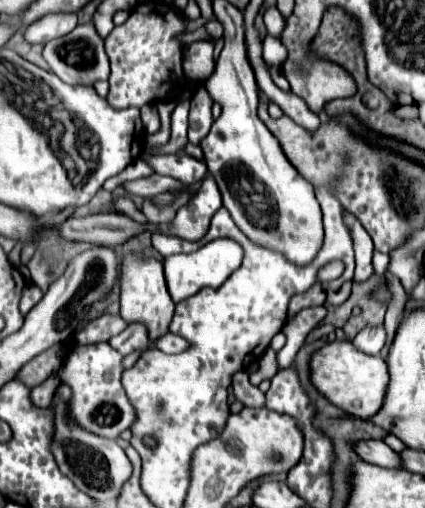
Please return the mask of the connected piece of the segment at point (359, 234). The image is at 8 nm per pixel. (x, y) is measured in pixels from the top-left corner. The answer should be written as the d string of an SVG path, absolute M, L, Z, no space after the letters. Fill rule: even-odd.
M344 210L344 224L350 226L350 234L354 240L354 252L356 252L356 272L354 272L354 280L366 280L372 274L372 252L374 252L374 244L370 234L362 228L362 224L358 222L358 218L354 214L350 214L348 210Z

